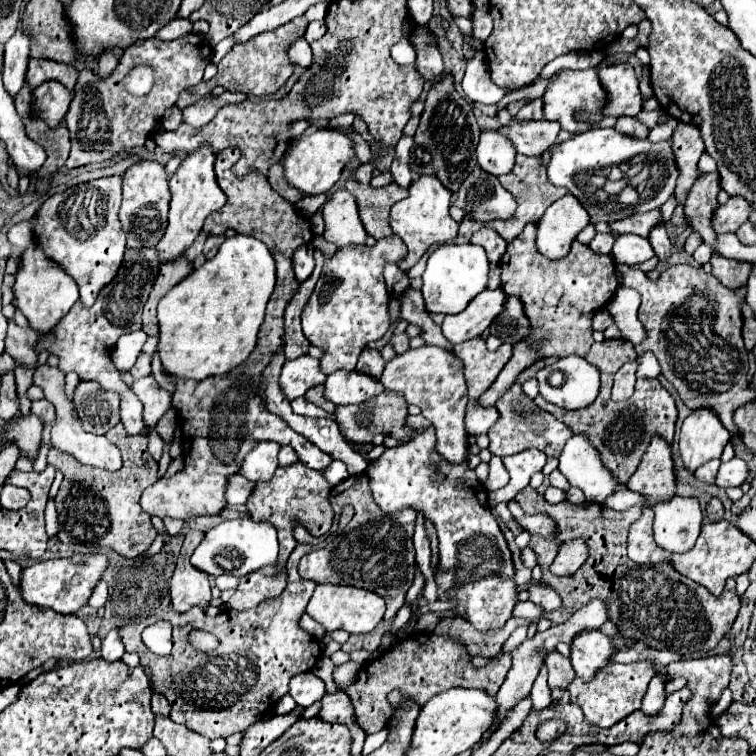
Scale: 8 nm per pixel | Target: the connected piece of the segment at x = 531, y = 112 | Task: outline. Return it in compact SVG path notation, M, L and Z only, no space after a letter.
M532 100L526 106L520 108L520 112L516 114L518 122L528 122L528 120L540 120L542 114L542 100Z

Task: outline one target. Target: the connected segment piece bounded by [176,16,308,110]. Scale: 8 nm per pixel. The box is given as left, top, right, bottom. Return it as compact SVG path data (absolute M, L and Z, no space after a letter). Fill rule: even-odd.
M298 16L286 26L280 26L274 30L274 34L262 34L262 38L254 38L254 42L246 42L246 46L234 46L218 64L218 74L210 82L200 82L198 86L192 86L190 90L184 90L176 102L180 110L196 104L202 96L210 94L214 86L224 86L230 92L244 92L252 96L266 96L274 94L294 72L294 64L288 58L288 48L294 40L302 38L306 32L308 20L306 16Z

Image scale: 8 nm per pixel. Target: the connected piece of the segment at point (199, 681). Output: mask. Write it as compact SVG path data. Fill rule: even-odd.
M297 544L286 562L286 590L278 598L266 600L256 608L244 612L224 610L216 618L206 616L198 608L186 614L174 614L172 610L168 610L140 622L126 624L118 630L126 652L136 652L140 656L140 666L150 670L150 688L156 694L166 696L166 700L170 702L172 722L184 724L186 728L210 740L244 732L260 716L272 712L274 704L288 694L288 682L292 676L312 670L322 650L318 641L298 626L298 620L306 612L306 604L316 584L300 578L298 562L304 554L315 548L313 545ZM156 620L166 620L172 624L174 648L168 656L162 658L152 654L140 640L142 630ZM192 628L216 636L218 646L212 652L192 650L188 638ZM264 628L270 630L266 630L264 634Z

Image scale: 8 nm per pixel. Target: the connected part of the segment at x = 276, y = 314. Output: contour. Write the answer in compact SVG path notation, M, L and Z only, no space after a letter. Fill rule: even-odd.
M274 252L274 260L276 260L276 288L272 292L272 298L268 302L268 310L266 310L266 318L264 324L260 328L258 334L258 344L252 350L252 354L234 370L230 370L228 374L222 376L214 376L214 378L206 378L202 382L194 382L194 380L186 380L186 382L178 382L176 378L176 392L172 396L172 404L178 412L178 420L180 420L180 430L182 430L182 450L184 450L184 468L174 476L174 478L162 478L148 486L140 498L140 506L144 512L148 512L150 516L158 516L158 518L180 518L180 520L188 520L192 516L212 516L212 514L220 514L226 508L226 496L224 496L224 486L228 476L238 474L242 468L242 462L246 458L246 454L264 440L274 440L278 444L290 444L300 462L312 470L326 470L332 462L332 458L328 454L322 454L316 446L310 446L310 442L306 442L306 438L302 438L300 434L296 434L294 430L290 430L286 426L286 422L282 422L278 416L270 414L266 410L266 406L262 404L262 398L258 396L258 386L262 382L262 370L272 362L272 356L280 350L280 346L284 344L284 308L290 302L290 298L294 296L294 292L298 290L300 282L294 276L292 270L292 262L284 256L278 256L278 252Z

